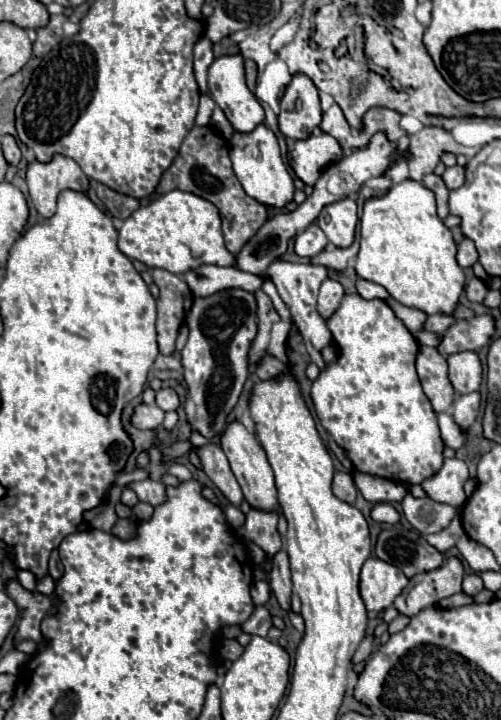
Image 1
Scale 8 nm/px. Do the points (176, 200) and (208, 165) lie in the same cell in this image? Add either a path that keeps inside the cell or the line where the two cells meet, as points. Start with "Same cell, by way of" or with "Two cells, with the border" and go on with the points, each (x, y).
Two cells, with the border (160, 193), (183, 190), (184, 192), (191, 192), (196, 194), (196, 196), (201, 196), (214, 204), (221, 216), (221, 227), (226, 250), (235, 255)

